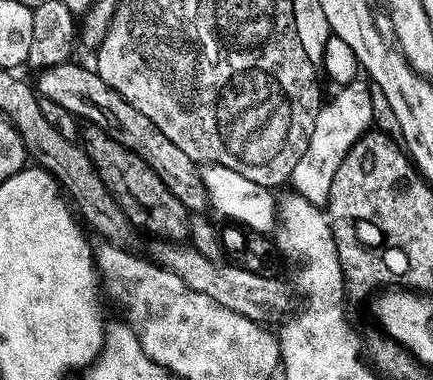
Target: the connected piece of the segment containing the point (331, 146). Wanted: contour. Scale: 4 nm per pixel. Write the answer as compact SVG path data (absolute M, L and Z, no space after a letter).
M355 81L346 86L339 86L335 90L334 100L331 103L330 100L323 102L322 108L318 110L308 147L304 149L300 161L296 161L296 167L290 174L289 182L294 183L293 190L296 194L317 207L325 208L330 196L332 177L336 169L340 169L340 161L344 161L348 149L352 149L354 142L371 130L374 103L370 100L371 88L363 83Z

